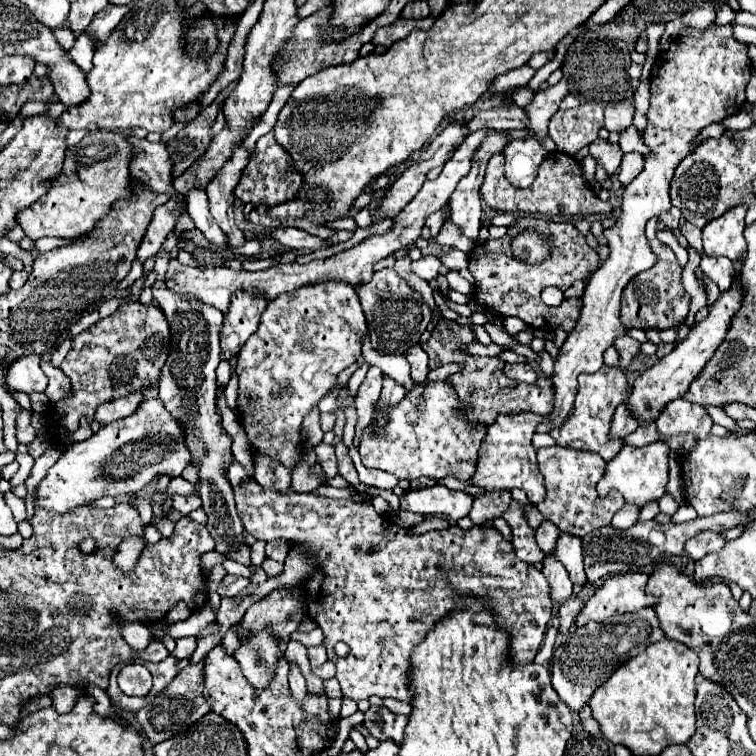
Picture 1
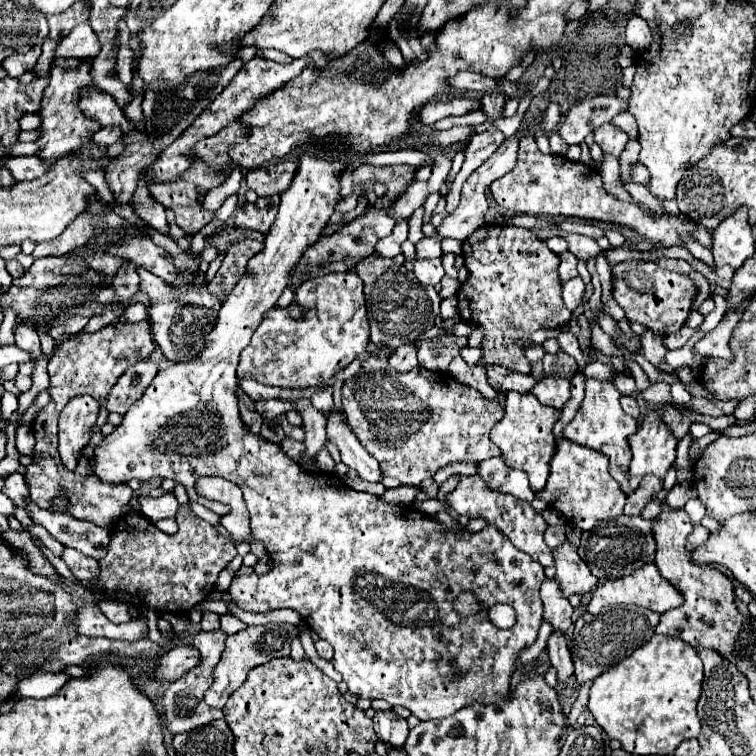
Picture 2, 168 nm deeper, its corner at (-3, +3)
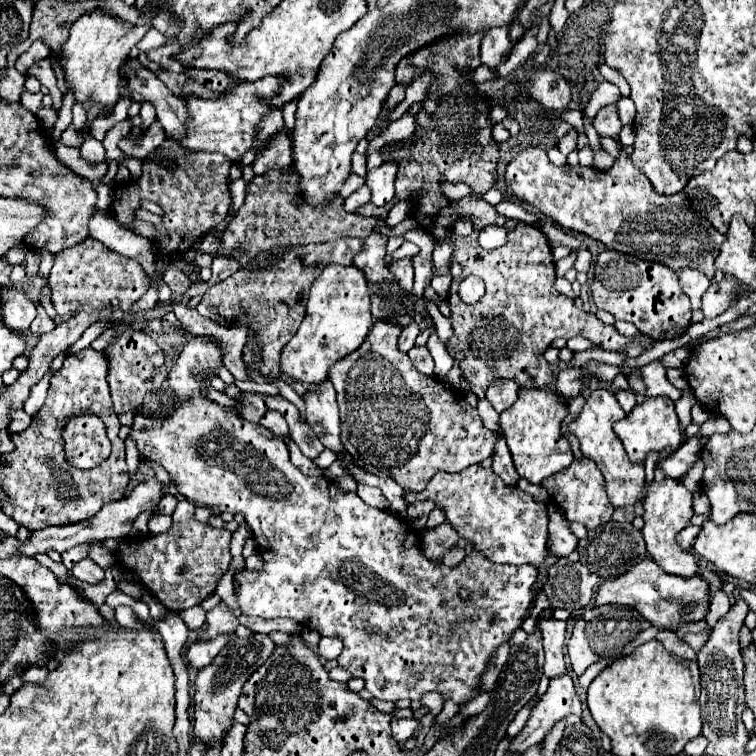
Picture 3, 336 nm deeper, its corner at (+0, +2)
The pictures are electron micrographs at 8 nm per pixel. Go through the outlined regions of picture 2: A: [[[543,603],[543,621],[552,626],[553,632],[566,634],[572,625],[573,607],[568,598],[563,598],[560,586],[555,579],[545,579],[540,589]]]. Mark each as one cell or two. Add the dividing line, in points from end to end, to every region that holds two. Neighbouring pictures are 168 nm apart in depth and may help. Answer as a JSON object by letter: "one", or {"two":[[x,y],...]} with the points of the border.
{"A":"one"}

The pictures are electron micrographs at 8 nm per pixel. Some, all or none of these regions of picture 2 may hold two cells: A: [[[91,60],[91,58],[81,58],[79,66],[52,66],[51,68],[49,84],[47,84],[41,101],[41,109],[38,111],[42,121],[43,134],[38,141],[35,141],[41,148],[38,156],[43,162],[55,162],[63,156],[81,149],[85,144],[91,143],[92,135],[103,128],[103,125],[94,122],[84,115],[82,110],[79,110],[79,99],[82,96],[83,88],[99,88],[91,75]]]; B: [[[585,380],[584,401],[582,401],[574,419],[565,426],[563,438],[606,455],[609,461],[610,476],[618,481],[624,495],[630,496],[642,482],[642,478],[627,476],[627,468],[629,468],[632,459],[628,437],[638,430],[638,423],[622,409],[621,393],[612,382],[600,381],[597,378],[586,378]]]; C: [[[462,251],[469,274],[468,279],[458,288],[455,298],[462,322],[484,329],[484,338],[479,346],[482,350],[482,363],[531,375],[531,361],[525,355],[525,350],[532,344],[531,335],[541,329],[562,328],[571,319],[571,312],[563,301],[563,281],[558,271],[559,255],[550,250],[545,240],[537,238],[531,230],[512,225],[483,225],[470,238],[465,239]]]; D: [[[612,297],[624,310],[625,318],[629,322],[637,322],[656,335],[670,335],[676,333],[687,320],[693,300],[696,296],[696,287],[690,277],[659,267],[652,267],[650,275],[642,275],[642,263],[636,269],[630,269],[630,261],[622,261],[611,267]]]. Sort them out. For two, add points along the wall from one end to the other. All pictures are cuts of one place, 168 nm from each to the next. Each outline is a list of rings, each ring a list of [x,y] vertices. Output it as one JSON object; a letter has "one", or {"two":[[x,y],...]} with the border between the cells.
{"A":"one","B":"one","C":"one","D":"one"}

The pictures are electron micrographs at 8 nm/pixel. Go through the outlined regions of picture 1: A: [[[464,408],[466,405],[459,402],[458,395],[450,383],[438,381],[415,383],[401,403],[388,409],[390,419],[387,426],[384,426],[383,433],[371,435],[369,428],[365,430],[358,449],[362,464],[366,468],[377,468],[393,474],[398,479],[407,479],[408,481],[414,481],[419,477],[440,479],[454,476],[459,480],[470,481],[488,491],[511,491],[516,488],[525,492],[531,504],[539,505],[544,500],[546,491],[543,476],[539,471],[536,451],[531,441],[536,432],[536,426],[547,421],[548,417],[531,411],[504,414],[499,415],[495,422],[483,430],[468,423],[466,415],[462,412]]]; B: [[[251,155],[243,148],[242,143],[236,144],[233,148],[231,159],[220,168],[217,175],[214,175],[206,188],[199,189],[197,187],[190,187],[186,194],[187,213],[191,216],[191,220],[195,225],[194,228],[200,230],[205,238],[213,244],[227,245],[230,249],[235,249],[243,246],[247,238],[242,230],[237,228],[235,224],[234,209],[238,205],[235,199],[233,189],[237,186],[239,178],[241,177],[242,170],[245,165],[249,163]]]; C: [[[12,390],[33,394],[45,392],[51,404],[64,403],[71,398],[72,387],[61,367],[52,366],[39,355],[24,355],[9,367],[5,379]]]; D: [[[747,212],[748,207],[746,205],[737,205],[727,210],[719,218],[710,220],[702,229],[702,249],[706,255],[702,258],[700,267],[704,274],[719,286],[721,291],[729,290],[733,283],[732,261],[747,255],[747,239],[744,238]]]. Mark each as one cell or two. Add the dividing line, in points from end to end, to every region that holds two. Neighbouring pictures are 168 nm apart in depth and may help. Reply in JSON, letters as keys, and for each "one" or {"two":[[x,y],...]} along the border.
{"A":{"two":[[485,430],[477,452],[475,470],[470,480]]},"B":{"two":[[204,189],[210,214],[223,232],[226,244]]},"C":{"two":[[43,358],[39,364],[47,378],[45,391]]},"D":{"two":[[705,255],[726,256],[731,261]]}}

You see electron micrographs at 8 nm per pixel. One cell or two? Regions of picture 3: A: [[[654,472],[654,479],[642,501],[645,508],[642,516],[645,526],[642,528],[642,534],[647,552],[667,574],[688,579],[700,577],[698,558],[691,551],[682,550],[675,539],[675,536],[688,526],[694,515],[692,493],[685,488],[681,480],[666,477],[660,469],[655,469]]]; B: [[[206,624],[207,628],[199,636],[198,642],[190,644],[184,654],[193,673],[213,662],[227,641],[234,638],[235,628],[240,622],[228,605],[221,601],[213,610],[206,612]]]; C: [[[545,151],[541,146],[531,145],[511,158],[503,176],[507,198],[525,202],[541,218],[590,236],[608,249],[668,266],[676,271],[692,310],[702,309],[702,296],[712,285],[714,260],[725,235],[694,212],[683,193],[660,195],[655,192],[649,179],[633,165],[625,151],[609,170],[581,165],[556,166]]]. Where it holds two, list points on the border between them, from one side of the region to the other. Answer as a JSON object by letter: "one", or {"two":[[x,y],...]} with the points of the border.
{"A":"one","B":{"two":[[233,633],[216,635],[209,641],[198,642]]},"C":{"two":[[676,271],[680,267],[687,266],[698,269],[710,278]]}}

